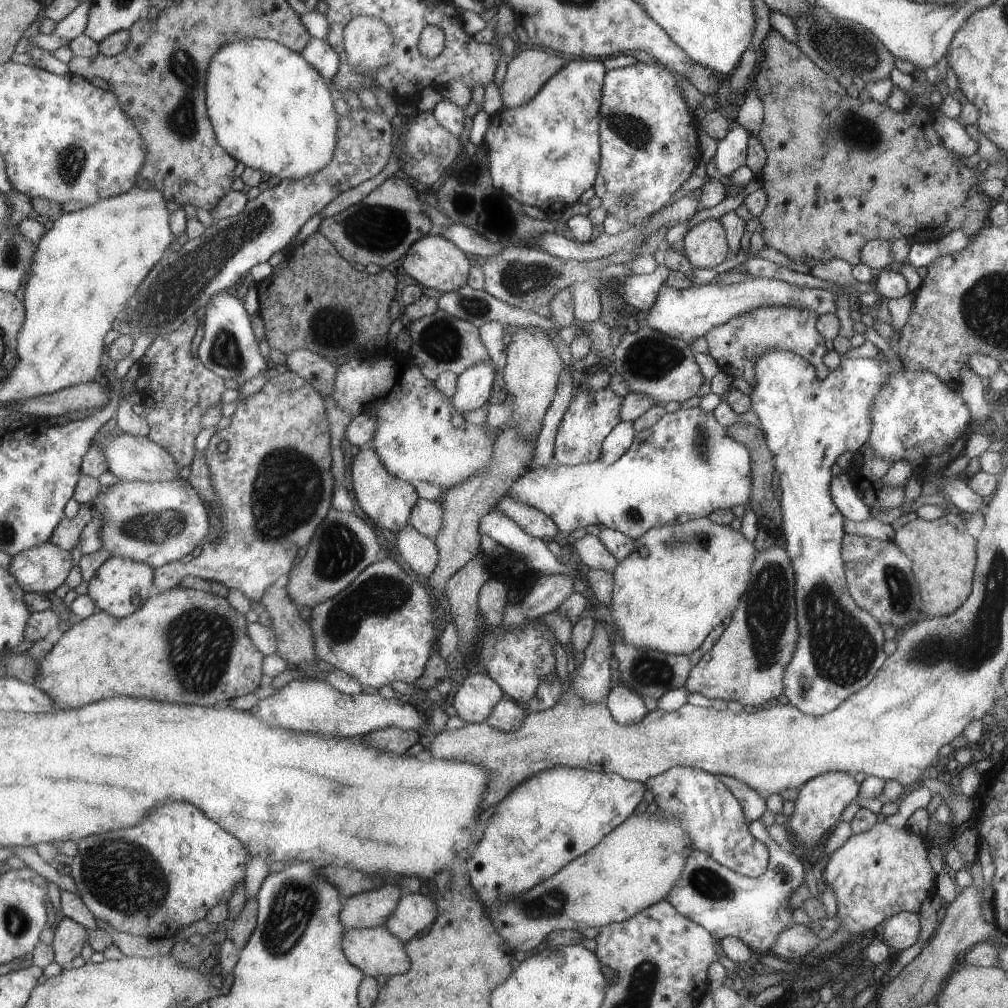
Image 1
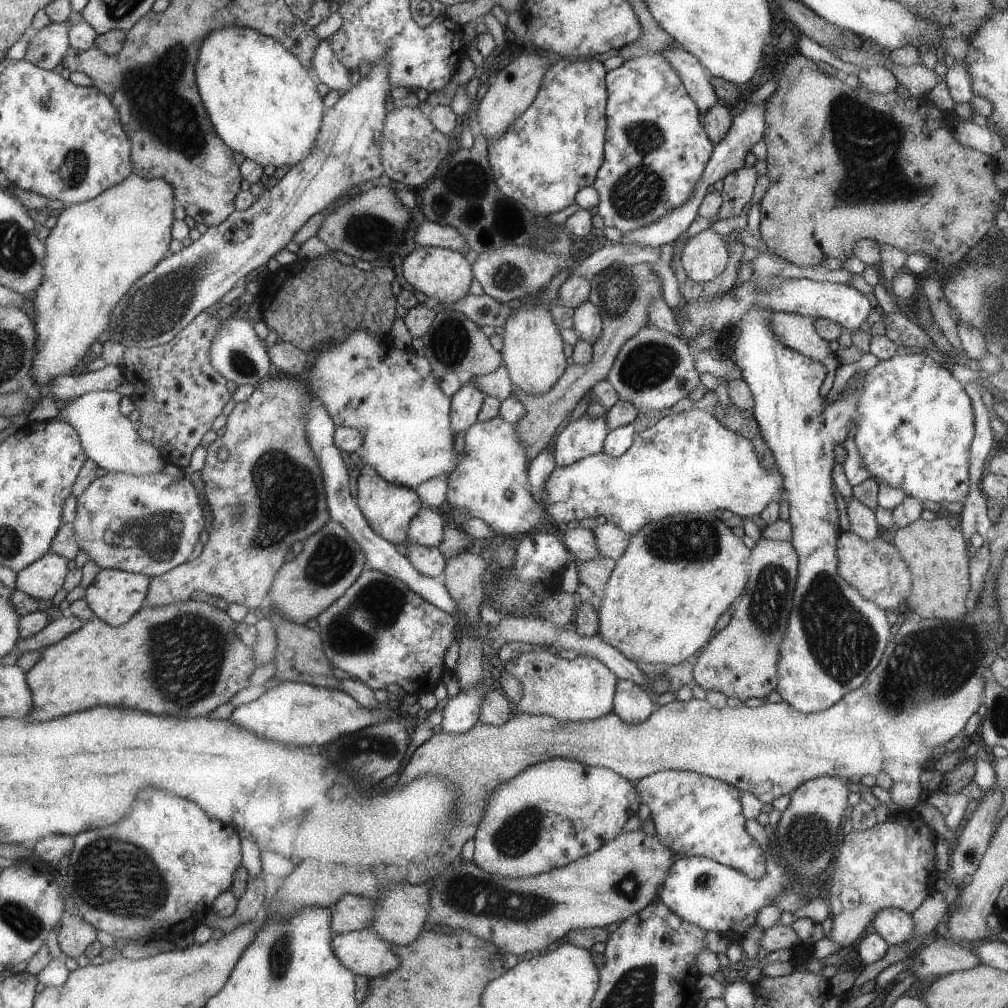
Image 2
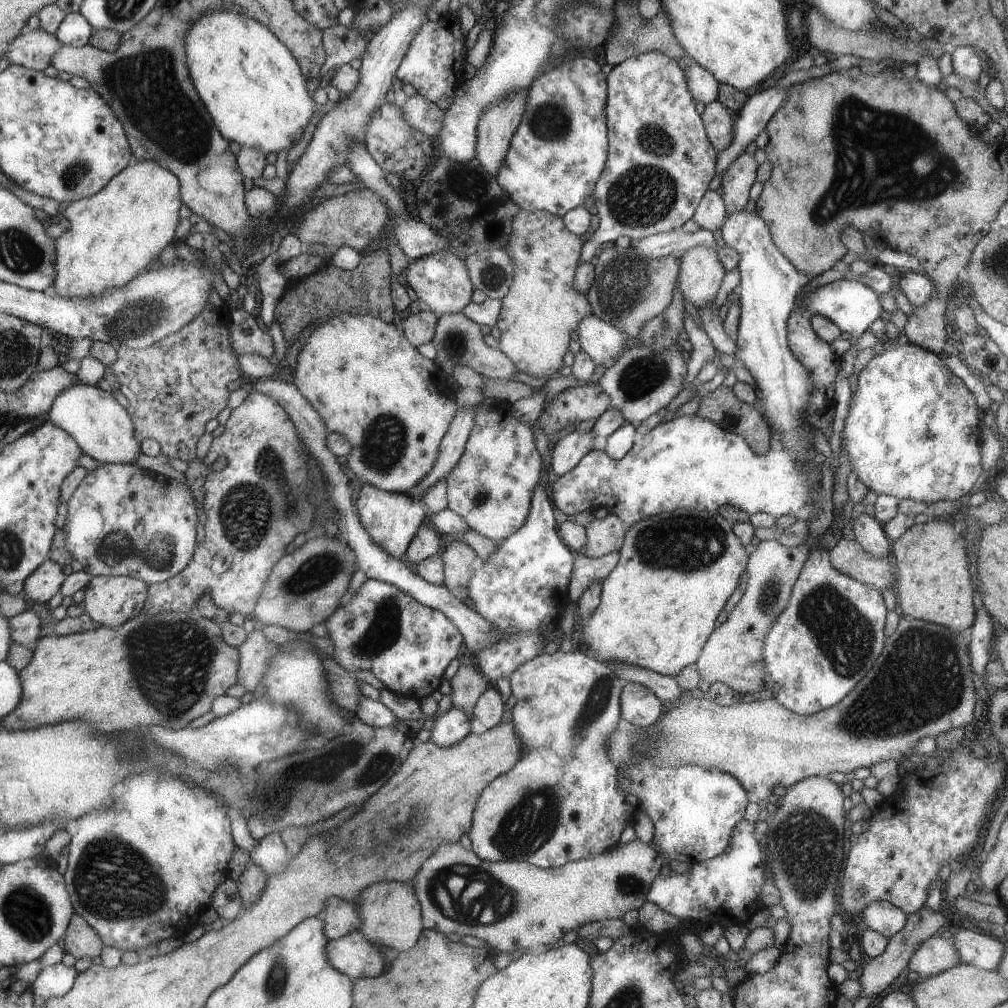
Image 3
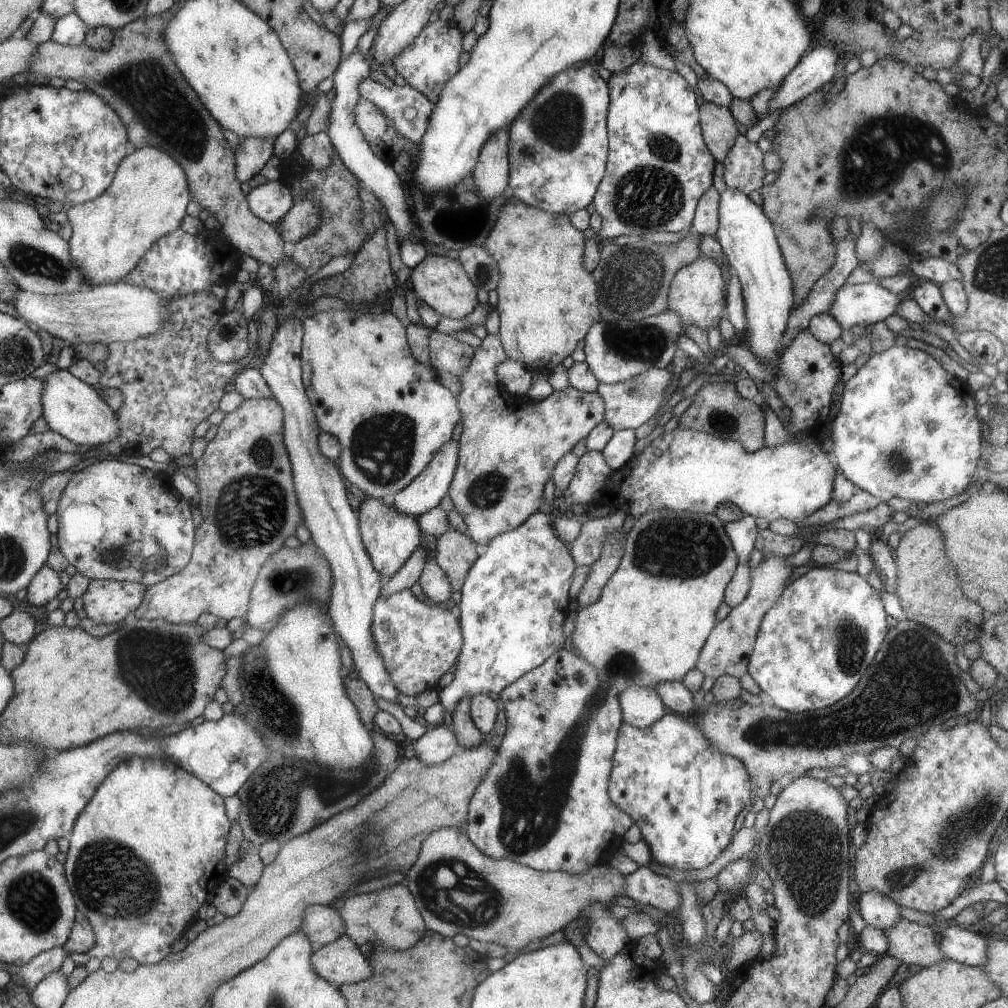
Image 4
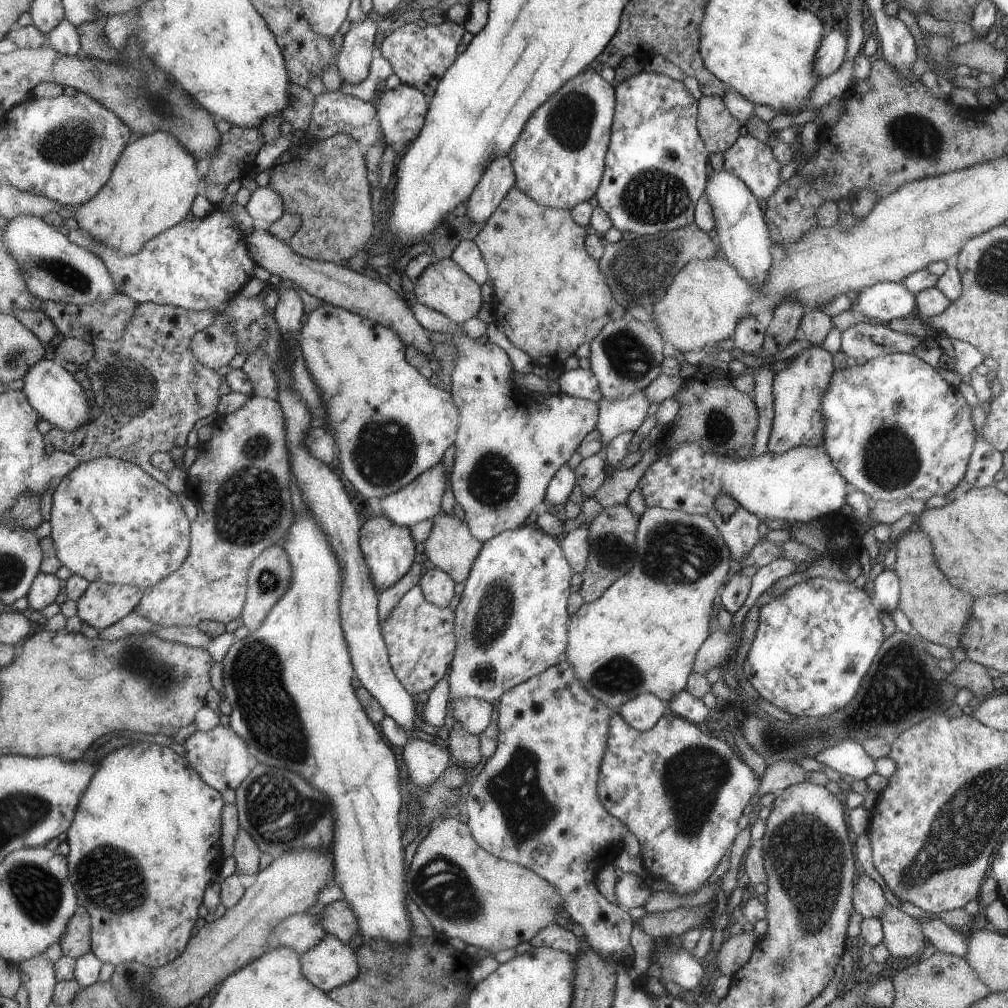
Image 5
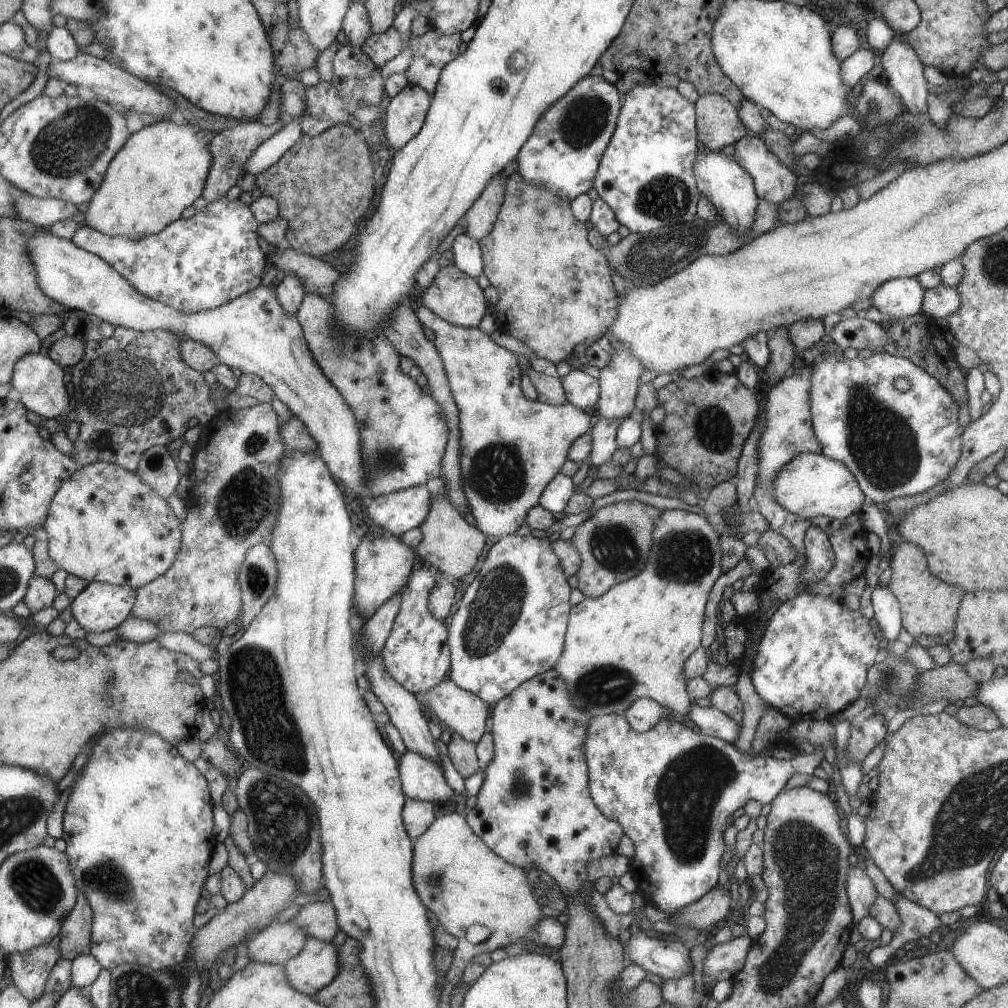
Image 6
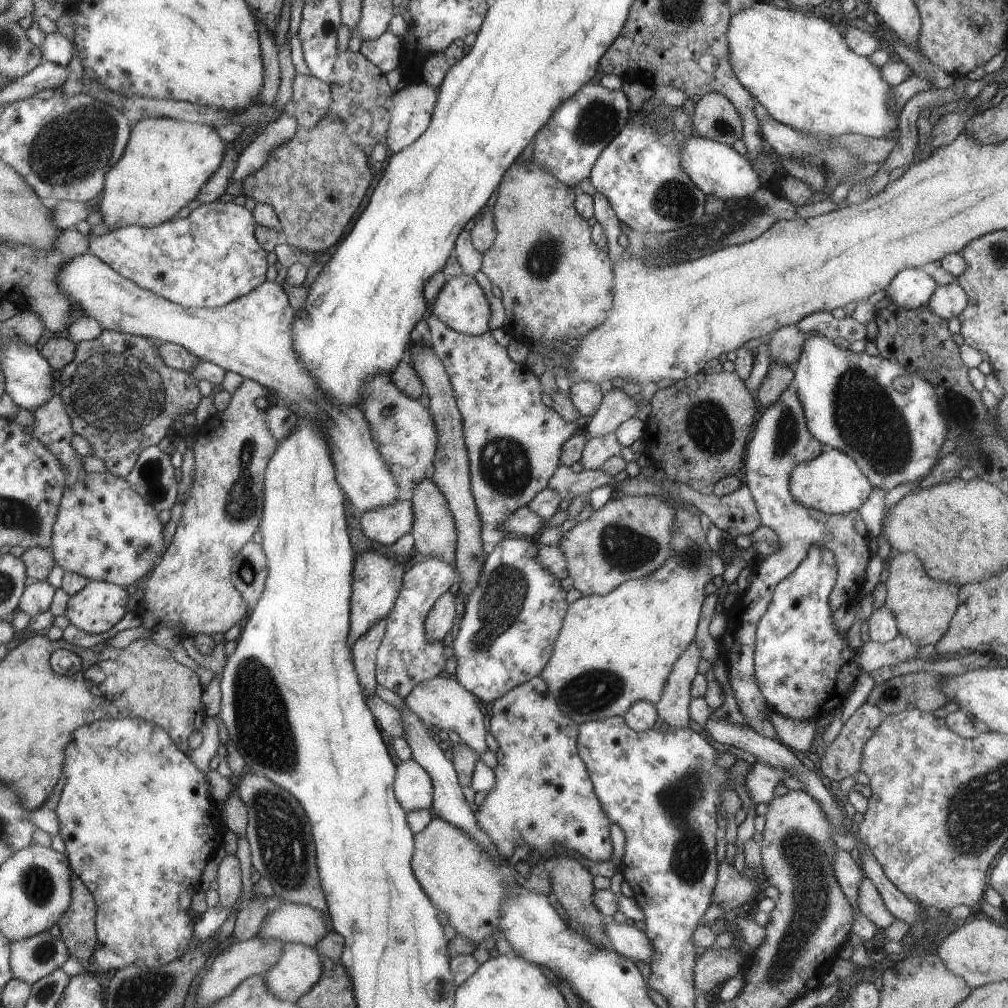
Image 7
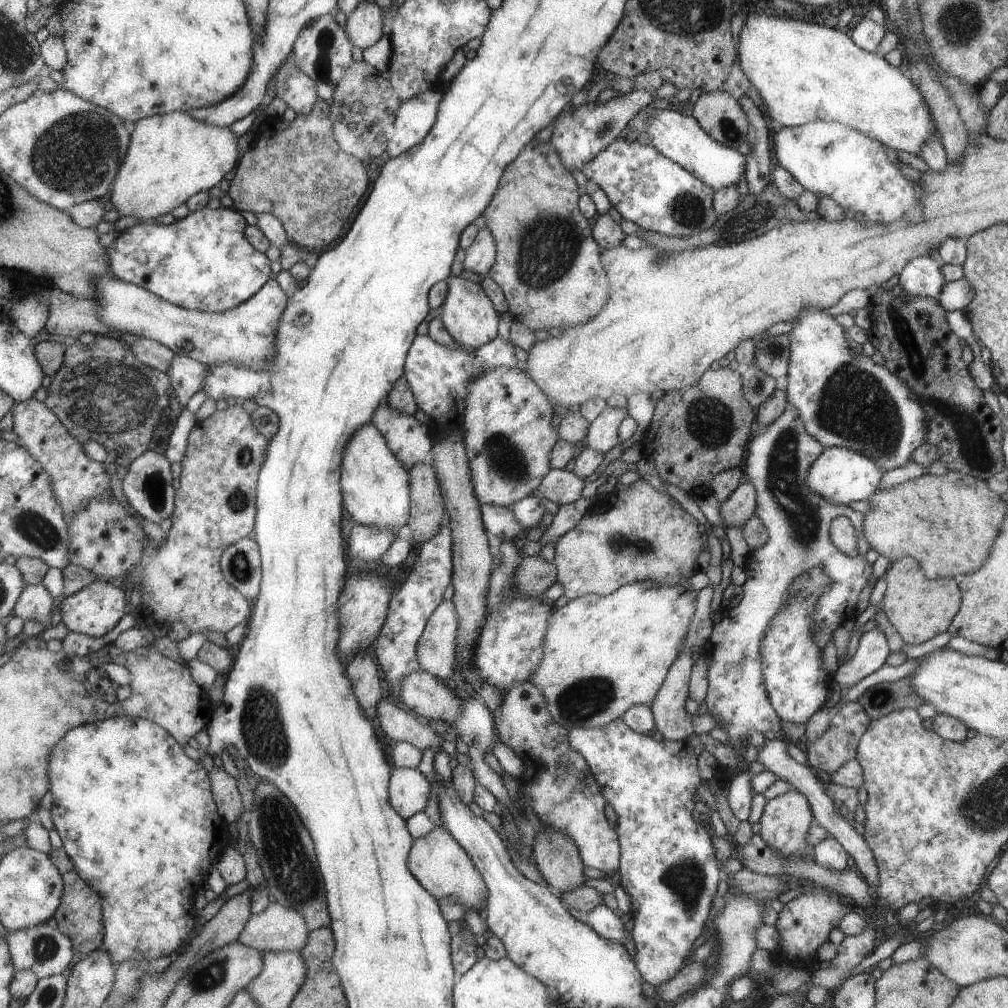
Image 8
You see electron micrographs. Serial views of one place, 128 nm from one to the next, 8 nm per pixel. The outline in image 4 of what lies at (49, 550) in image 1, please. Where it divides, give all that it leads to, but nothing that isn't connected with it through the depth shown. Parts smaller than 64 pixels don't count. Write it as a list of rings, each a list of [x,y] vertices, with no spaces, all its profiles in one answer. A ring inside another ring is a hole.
[[[45,565],[35,579],[27,588],[26,598],[35,606],[46,606],[54,598],[59,596],[59,592],[65,588],[61,582],[61,576],[57,570]]]

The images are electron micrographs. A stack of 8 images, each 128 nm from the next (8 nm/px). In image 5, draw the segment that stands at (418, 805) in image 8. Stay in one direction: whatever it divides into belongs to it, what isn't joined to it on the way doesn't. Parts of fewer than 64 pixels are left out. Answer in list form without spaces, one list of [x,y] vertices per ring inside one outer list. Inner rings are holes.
[[[408,739],[401,754],[407,772],[406,778],[421,786],[435,782],[437,776],[452,764],[447,748],[438,739],[432,743]]]

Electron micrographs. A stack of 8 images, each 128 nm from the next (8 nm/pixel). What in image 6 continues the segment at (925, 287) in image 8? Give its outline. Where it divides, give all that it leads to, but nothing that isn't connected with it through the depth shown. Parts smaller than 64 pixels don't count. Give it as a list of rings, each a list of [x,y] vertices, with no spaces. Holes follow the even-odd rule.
[[[916,276],[894,278],[885,281],[870,296],[871,307],[876,308],[884,318],[905,318],[920,311],[925,289],[917,282]]]

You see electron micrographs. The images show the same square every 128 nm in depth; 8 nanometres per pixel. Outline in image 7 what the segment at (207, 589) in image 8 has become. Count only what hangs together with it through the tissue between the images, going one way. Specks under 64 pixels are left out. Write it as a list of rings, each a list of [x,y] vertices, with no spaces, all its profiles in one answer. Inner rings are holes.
[[[245,380],[230,394],[227,407],[211,415],[195,430],[195,442],[191,444],[194,466],[191,488],[187,490],[181,502],[181,515],[169,542],[164,559],[151,572],[146,581],[141,582],[142,598],[138,606],[147,602],[147,620],[151,620],[154,633],[162,626],[179,632],[180,637],[189,640],[193,635],[224,634],[231,626],[245,619],[248,611],[247,602],[232,584],[232,560],[235,552],[251,538],[261,518],[261,476],[263,468],[276,451],[276,438],[271,436],[268,414],[253,406],[257,396],[263,394],[253,380]]]

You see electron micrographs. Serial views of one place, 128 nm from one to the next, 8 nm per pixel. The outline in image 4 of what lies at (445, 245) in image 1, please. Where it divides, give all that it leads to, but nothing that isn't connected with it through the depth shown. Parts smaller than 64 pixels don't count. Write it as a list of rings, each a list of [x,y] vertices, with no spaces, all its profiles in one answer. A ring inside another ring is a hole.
[[[428,254],[411,270],[409,277],[412,291],[418,302],[424,302],[443,318],[463,318],[476,307],[478,289],[469,280],[459,260],[450,259],[445,254]]]

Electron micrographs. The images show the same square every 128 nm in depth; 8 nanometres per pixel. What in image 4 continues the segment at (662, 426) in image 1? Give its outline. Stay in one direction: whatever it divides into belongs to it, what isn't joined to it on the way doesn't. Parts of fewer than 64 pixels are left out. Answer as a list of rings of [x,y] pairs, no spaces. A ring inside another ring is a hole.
[[[675,428],[653,439],[640,453],[633,452],[632,458],[617,470],[606,464],[600,451],[586,451],[577,461],[575,474],[563,490],[563,498],[568,508],[581,504],[587,509],[594,504],[611,506],[611,496],[615,495],[615,508],[623,508],[626,515],[635,519],[644,512],[663,509],[707,514],[713,513],[720,504],[731,503],[754,519],[766,518],[771,522],[785,518],[799,523],[830,501],[835,470],[830,455],[817,444],[783,443],[749,453],[735,440],[721,440],[712,433],[697,432],[693,428]]]

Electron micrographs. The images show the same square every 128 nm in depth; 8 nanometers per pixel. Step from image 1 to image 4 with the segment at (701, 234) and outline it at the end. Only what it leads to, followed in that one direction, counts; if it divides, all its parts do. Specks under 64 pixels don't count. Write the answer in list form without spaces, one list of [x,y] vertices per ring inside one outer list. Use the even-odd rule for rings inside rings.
[[[701,256],[676,270],[668,290],[666,308],[679,316],[683,329],[697,326],[701,330],[709,330],[724,316],[727,290],[728,283],[721,278],[719,265],[714,260]]]

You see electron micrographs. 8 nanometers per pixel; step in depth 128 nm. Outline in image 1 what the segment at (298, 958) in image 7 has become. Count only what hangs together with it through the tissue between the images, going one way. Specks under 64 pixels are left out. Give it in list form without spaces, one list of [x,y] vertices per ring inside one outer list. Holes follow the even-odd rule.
[[[384,925],[365,929],[346,929],[342,944],[344,956],[347,957],[353,965],[356,965],[356,967],[364,973],[364,976],[375,977],[381,974],[381,976],[390,977],[401,974],[401,972],[407,972],[411,966],[411,960],[407,960],[405,952],[401,952],[401,940],[397,940],[397,937],[393,936]]]

